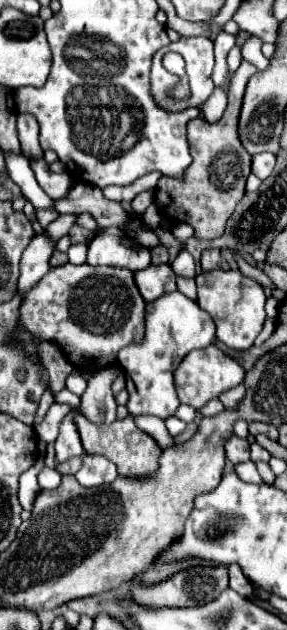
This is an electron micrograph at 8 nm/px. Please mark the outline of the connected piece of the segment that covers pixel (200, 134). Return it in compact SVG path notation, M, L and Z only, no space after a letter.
M242 62L236 74L230 80L228 90L228 106L224 118L218 124L206 124L200 120L192 120L188 124L188 140L190 140L190 154L192 164L188 172L184 172L184 180L174 180L170 176L162 176L156 186L156 204L162 216L170 222L188 222L194 226L194 236L200 240L216 238L224 232L224 224L234 212L236 204L244 196L246 178L252 172L252 156L240 144L238 136L238 120L246 84L256 68L248 62Z

